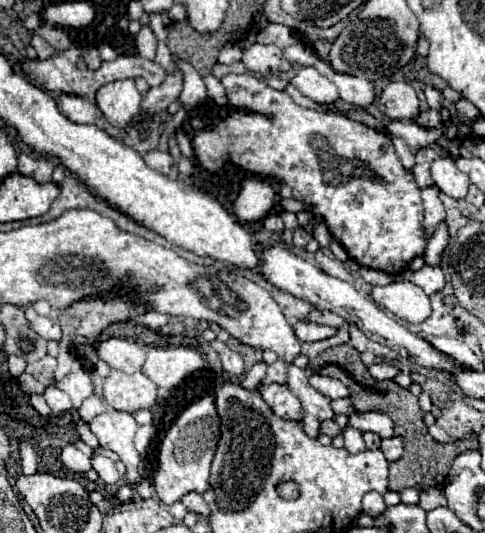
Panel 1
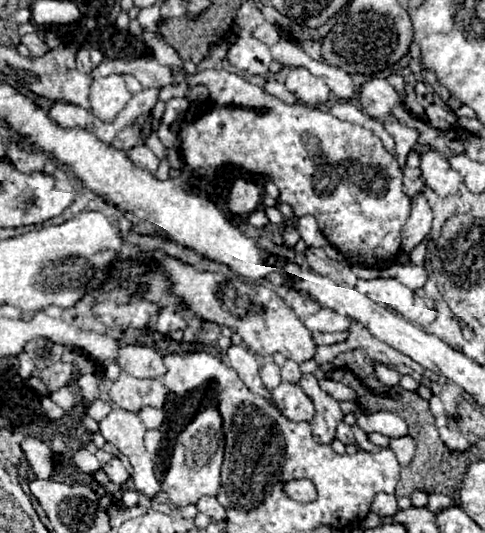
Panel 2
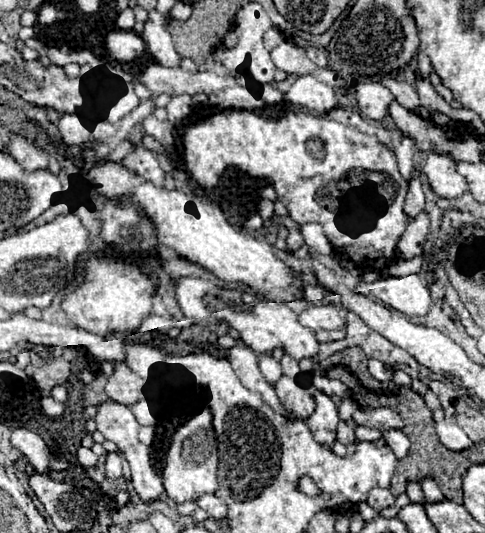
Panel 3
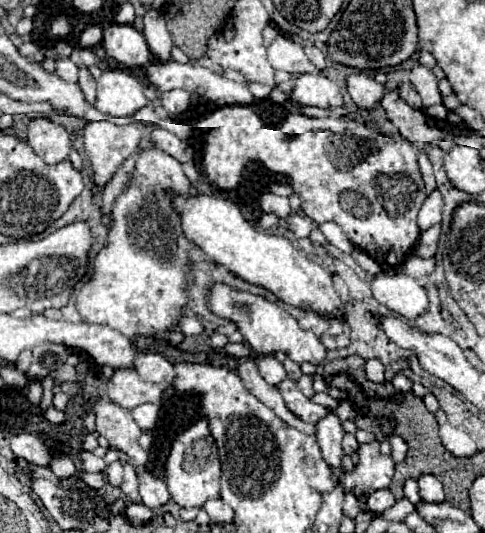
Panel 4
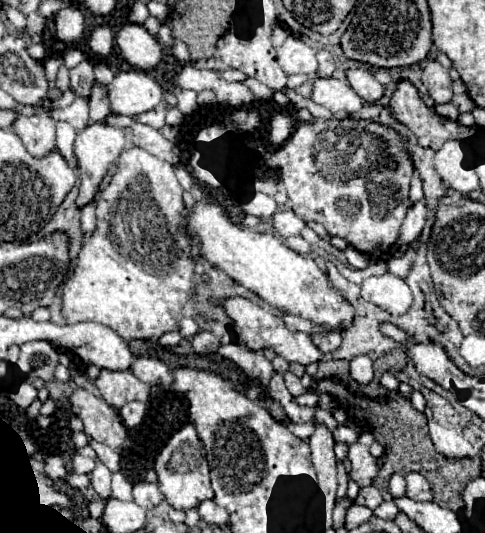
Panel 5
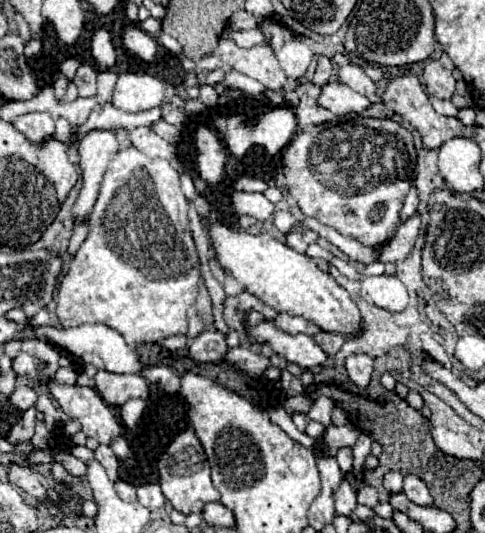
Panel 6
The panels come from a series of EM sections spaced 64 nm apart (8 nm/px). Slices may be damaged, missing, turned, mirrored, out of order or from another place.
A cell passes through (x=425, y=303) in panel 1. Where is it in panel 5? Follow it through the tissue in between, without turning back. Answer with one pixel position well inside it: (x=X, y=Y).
(x=388, y=293)

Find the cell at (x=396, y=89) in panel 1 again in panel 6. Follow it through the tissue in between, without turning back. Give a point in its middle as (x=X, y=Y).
(x=351, y=75)

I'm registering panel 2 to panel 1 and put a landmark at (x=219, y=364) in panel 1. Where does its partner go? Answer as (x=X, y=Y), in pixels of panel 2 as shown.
(x=230, y=366)

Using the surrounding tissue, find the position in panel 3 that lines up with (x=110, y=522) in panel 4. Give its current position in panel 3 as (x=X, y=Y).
(x=108, y=519)

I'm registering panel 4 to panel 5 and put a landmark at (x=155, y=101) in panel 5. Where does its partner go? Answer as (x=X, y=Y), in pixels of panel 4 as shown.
(x=144, y=100)

